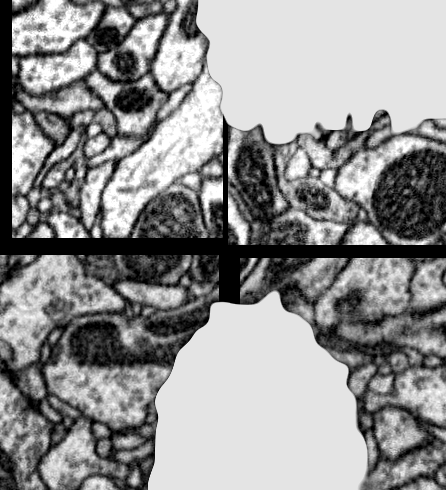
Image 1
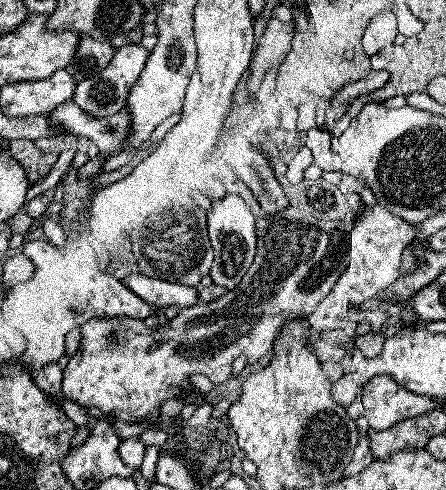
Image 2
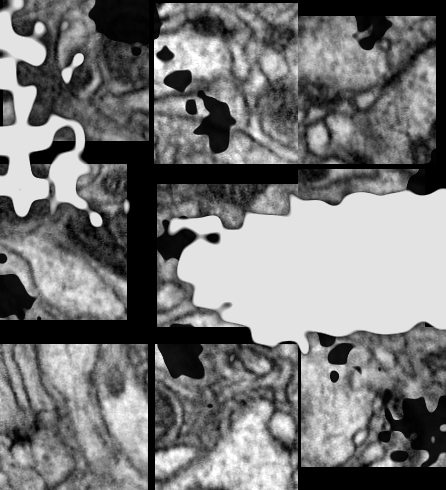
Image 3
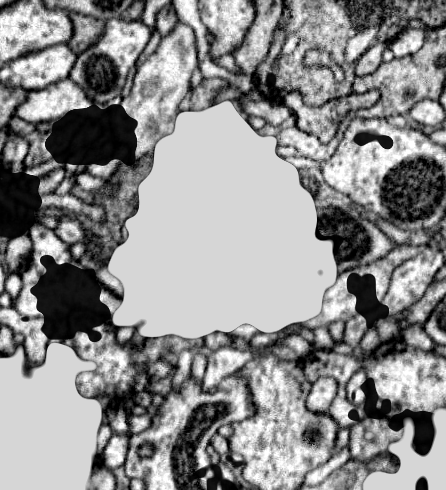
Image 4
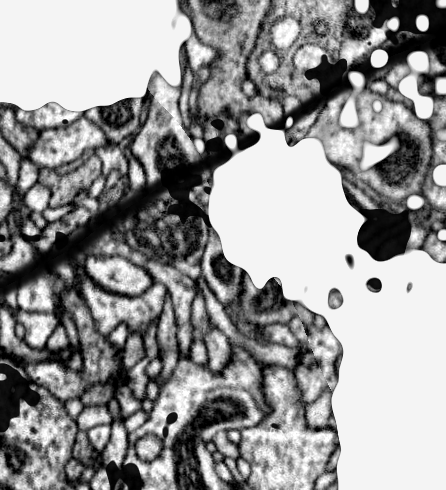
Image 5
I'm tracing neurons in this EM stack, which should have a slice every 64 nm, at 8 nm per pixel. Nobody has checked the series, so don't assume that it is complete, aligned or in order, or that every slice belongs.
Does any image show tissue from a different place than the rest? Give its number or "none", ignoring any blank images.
none

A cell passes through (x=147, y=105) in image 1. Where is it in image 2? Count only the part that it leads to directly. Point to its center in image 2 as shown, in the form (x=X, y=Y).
(x=108, y=134)

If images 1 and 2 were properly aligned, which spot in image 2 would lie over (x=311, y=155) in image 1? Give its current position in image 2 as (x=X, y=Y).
(x=320, y=158)

